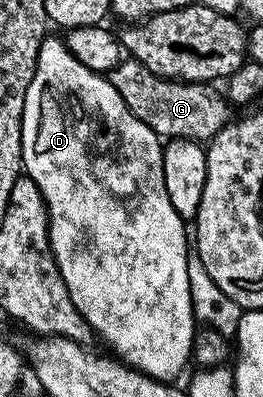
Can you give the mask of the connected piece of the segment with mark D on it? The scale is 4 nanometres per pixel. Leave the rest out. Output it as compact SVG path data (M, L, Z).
M47 36L43 40L43 44L39 48L39 56L37 57L37 63L35 64L35 76L31 76L31 84L27 88L27 96L23 100L23 116L21 117L21 164L24 173L31 180L35 180L35 184L40 188L41 195L45 201L45 207L49 213L49 243L53 249L53 255L57 261L57 267L59 272L63 276L63 280L67 284L67 292L71 296L71 300L75 304L75 308L83 316L83 320L87 320L90 331L94 335L97 334L114 350L112 353L116 355L120 361L124 362L126 366L133 367L134 370L140 370L141 373L149 375L150 378L158 380L173 380L173 377L184 368L185 365L190 365L193 357L193 340L197 336L199 329L199 322L194 318L193 306L191 298L191 285L188 284L188 252L191 247L191 238L185 235L185 226L187 226L186 219L179 216L179 212L175 212L175 207L171 205L171 196L167 196L167 188L165 187L165 177L163 176L163 142L162 139L158 138L157 133L151 128L147 128L147 124L143 124L143 120L139 120L131 113L127 108L127 104L123 104L123 96L119 96L119 92L116 90L111 83L109 83L108 77L104 73L87 68L83 63L72 55L71 51L68 50L66 43L59 37L53 38L54 36Z

